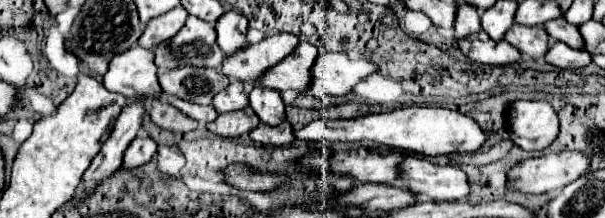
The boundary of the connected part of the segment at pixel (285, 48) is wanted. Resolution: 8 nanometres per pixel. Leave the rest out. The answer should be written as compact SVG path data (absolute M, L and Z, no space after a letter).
M286 32L268 36L260 44L252 44L226 58L222 62L222 74L256 86L262 78L262 72L278 64L278 60L284 60L284 56L288 56L298 46L298 42L298 36Z

